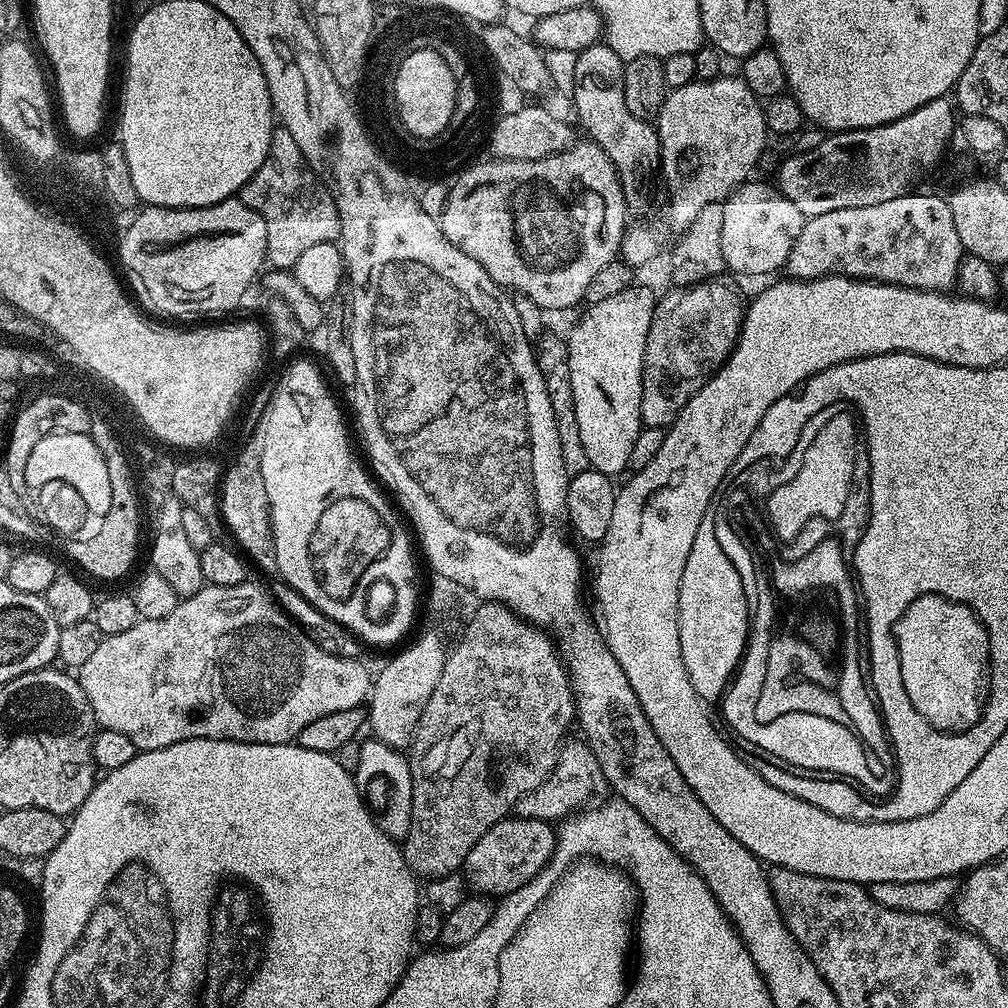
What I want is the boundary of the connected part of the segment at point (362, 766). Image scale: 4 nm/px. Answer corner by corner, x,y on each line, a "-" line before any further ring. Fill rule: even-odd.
368,738
360,744
358,770
354,779
364,805
376,819
376,825
391,840
403,842
410,834
412,821
412,765
409,757
401,749
392,748
386,742

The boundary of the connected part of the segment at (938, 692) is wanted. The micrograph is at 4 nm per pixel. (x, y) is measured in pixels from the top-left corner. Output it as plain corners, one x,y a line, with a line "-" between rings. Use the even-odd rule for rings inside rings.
935,594
930,596
920,596
917,600
912,600
906,605
905,610
901,616
896,620
896,627
894,629
896,638
896,655
900,657
900,669
902,670
902,686
906,686
906,694
910,698
910,702
914,706
914,710
918,714
922,714
922,718
930,727
938,729
940,732
964,732
971,726
968,722
968,672
978,672
980,666
978,662
991,662
989,658
989,636
988,629
976,616
976,612
967,604
960,604
956,600
948,600
945,596
937,596

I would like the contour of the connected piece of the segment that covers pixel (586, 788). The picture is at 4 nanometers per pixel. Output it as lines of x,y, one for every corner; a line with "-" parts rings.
565,739
561,749
556,768
530,794
518,798
514,809
515,815
522,818
534,818
535,820
547,820
560,822
565,818
581,811
595,796
609,791
608,779
602,774
602,766
598,758
594,758
594,750
583,739

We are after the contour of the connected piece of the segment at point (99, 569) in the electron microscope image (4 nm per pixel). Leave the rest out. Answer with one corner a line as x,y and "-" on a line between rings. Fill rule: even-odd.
108,440
108,461
106,470
110,474
110,510
102,522
102,530
89,540
73,540
67,545
68,552
89,572
100,580
120,580
132,568
136,560
136,548
141,547
141,540
136,536
136,504
130,494
128,469
124,460
117,453
112,440

